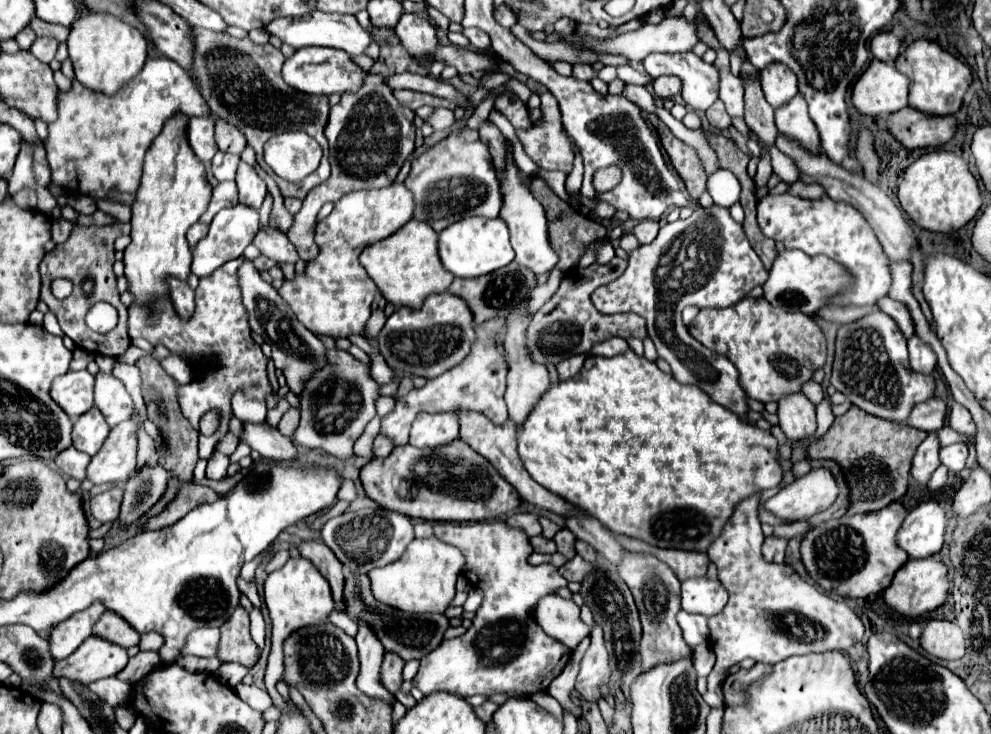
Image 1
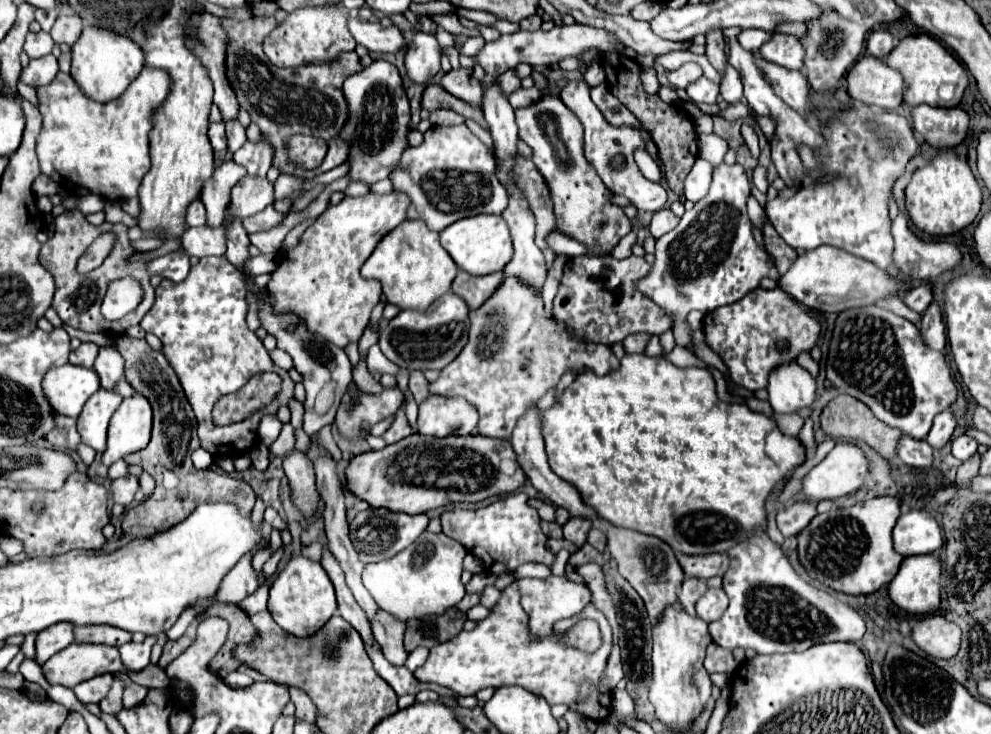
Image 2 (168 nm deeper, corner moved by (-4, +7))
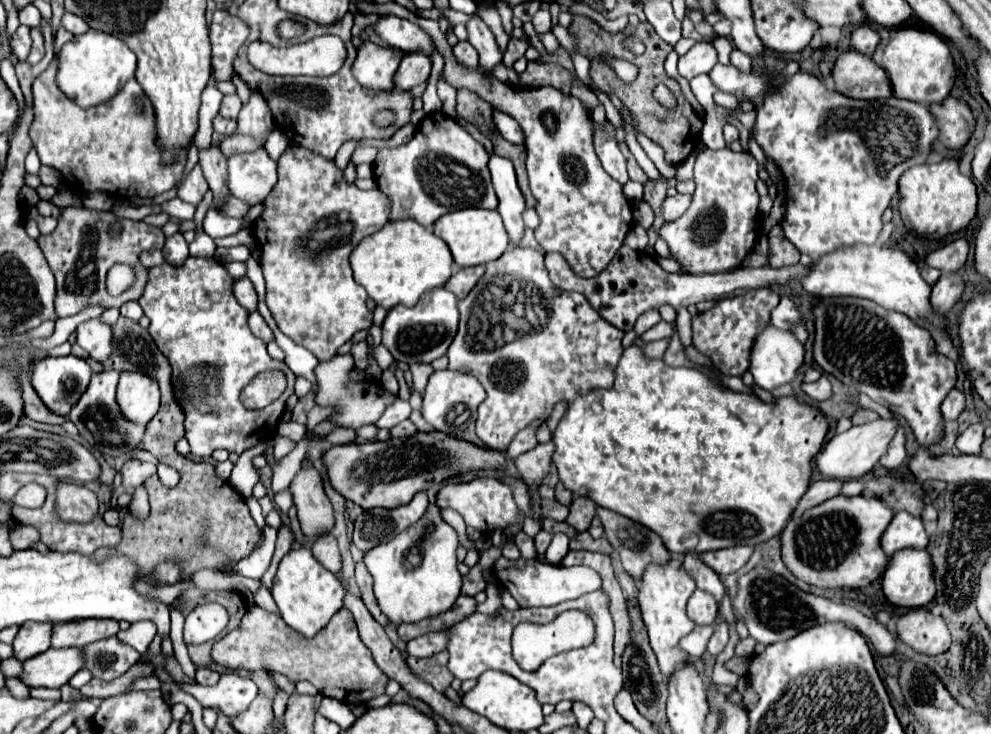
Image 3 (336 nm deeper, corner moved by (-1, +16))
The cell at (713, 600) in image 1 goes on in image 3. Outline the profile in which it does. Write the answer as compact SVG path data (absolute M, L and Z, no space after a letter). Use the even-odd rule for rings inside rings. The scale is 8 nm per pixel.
M695 590L687 602L687 616L695 624L711 624L717 618L717 600L703 590Z

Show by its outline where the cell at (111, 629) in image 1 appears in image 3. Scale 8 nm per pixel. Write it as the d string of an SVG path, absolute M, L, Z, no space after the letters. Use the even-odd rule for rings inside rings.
M89 618L89 620L73 620L69 624L59 624L53 626L53 646L63 648L63 646L77 646L83 648L87 644L111 638L119 632L119 622L115 620L99 620L99 618Z

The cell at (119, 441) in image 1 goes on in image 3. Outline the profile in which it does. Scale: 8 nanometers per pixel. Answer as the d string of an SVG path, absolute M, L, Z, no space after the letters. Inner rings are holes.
M123 372L117 386L117 404L125 420L147 426L159 410L157 382L137 372Z

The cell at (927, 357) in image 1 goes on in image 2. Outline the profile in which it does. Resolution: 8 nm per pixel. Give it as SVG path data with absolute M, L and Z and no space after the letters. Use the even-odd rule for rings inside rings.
M932 301L932 305L924 311L920 331L922 331L924 343L928 347L944 351L944 347L946 347L946 325L942 323L942 311L940 311L940 305L936 301Z

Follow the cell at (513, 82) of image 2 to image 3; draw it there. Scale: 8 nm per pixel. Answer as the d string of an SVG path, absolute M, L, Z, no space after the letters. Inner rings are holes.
M511 38L509 44L507 44L507 50L505 50L505 56L503 56L503 64L507 68L513 68L515 60L519 60L525 50L529 48L529 40L527 38Z

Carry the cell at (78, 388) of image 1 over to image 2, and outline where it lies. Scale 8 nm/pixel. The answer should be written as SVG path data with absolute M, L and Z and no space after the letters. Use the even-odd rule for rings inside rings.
M66 363L64 367L54 367L44 375L42 389L56 413L78 417L88 397L100 389L100 381L94 369Z

